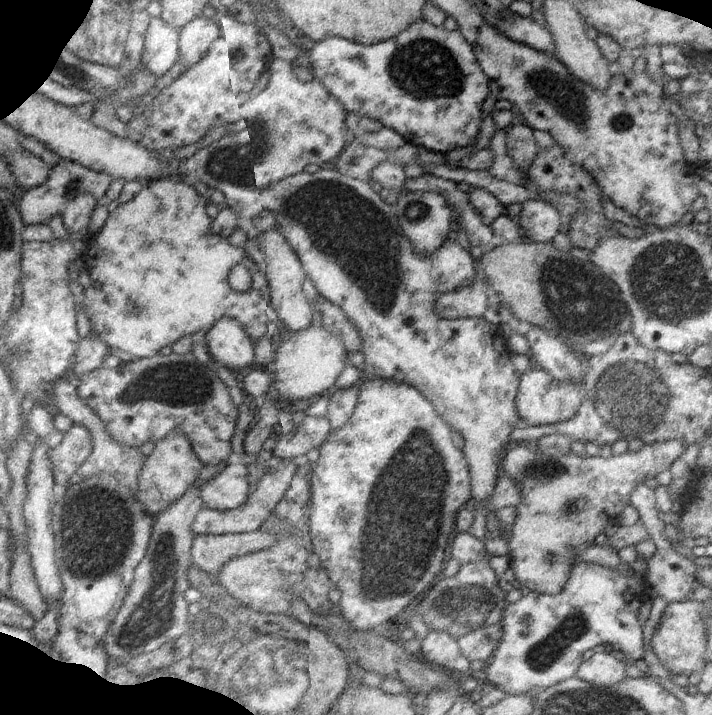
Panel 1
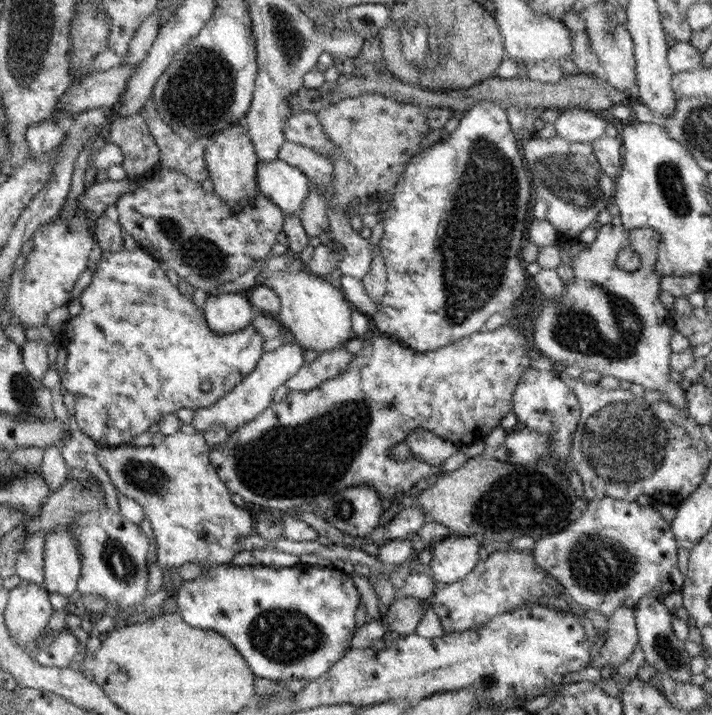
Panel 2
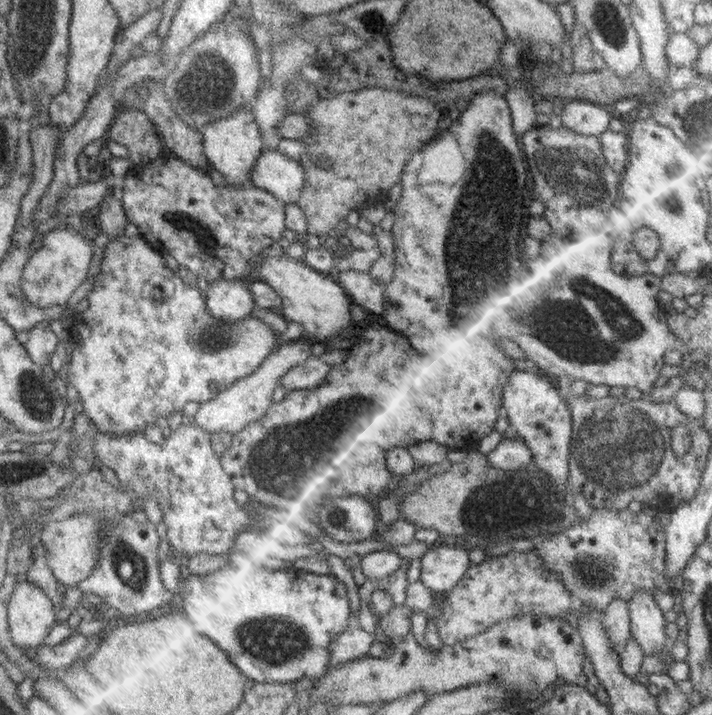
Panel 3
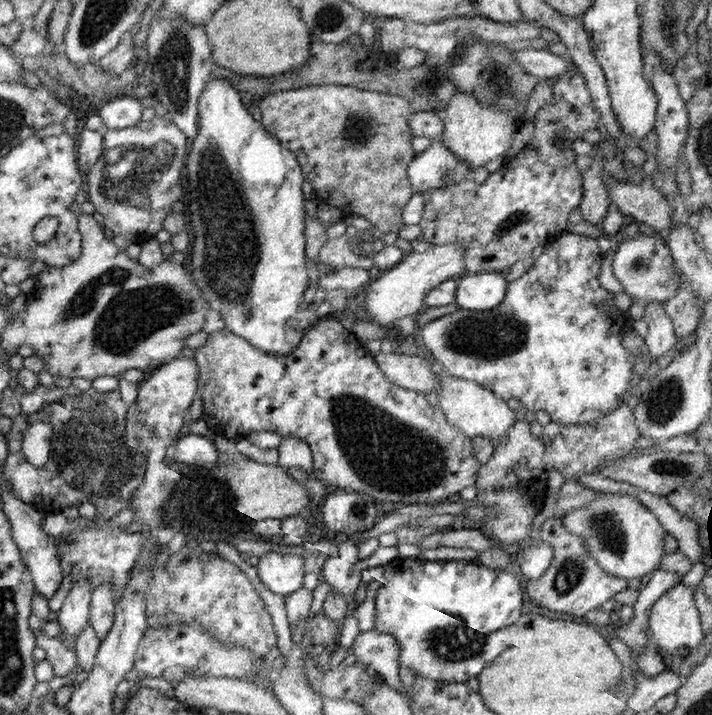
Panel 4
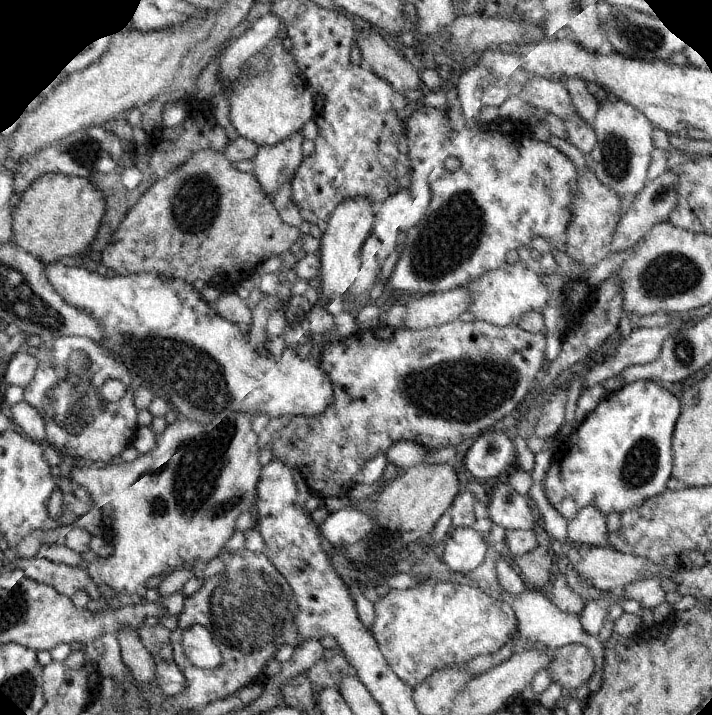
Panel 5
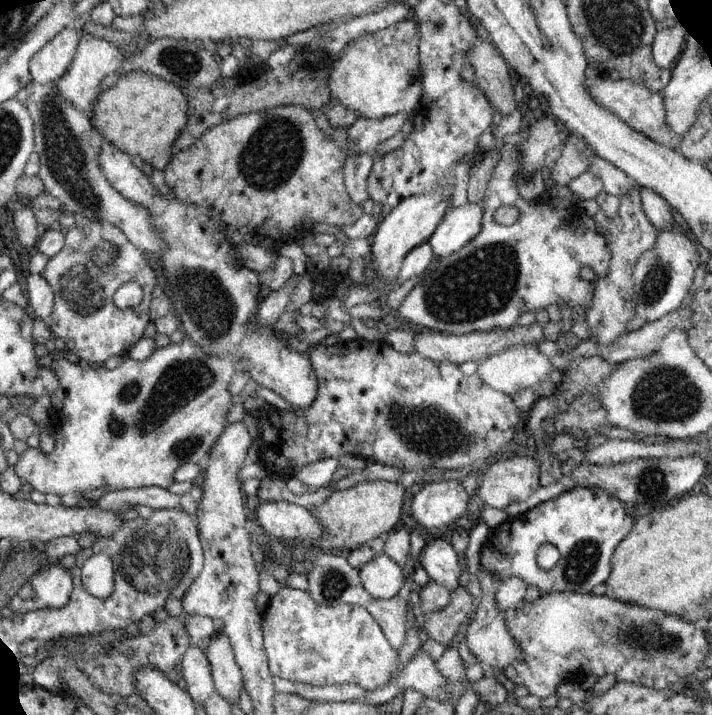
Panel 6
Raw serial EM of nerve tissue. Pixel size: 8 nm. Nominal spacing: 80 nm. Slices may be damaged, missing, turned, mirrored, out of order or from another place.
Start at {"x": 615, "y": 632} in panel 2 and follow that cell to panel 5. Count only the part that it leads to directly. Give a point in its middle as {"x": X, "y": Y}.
{"x": 365, "y": 707}

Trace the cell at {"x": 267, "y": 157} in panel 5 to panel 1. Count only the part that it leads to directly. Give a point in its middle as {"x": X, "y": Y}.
{"x": 230, "y": 487}

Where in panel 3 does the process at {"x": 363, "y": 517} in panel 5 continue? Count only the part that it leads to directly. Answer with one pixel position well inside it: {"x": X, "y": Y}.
{"x": 512, "y": 453}

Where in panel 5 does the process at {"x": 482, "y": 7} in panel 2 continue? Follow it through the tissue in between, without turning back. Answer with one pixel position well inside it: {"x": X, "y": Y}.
{"x": 59, "y": 214}

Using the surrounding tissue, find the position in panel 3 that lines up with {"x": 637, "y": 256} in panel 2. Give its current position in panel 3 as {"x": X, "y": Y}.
{"x": 632, "y": 260}

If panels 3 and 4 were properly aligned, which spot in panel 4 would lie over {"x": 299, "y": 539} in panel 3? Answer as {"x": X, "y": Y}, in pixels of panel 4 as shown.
{"x": 395, "y": 530}

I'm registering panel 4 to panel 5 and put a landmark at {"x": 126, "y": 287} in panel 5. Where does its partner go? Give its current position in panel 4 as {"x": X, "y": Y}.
{"x": 253, "y": 134}

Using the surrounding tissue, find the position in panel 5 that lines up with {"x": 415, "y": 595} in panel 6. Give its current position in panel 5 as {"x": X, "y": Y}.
{"x": 504, "y": 550}

